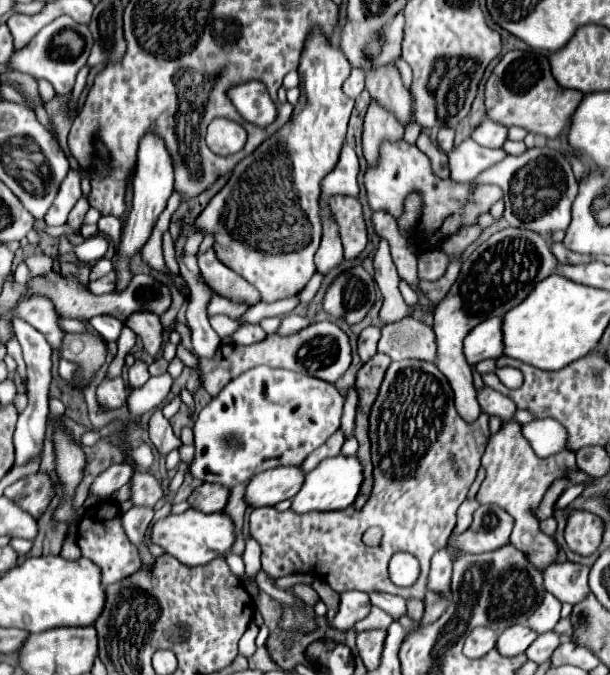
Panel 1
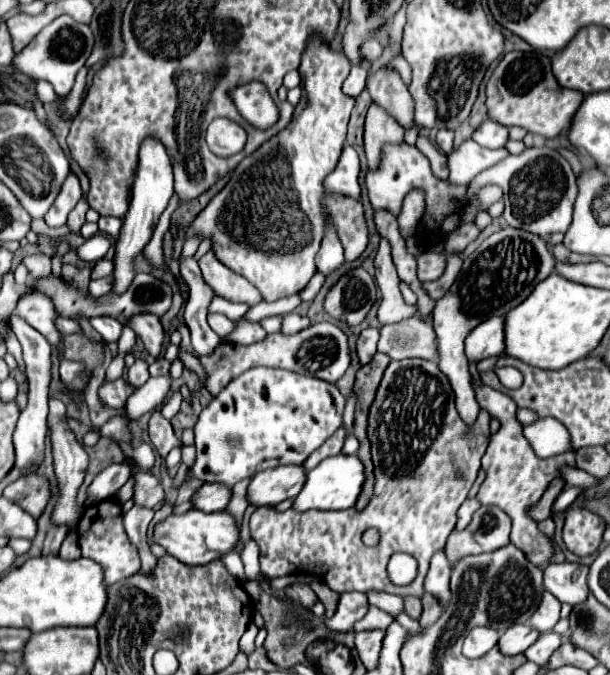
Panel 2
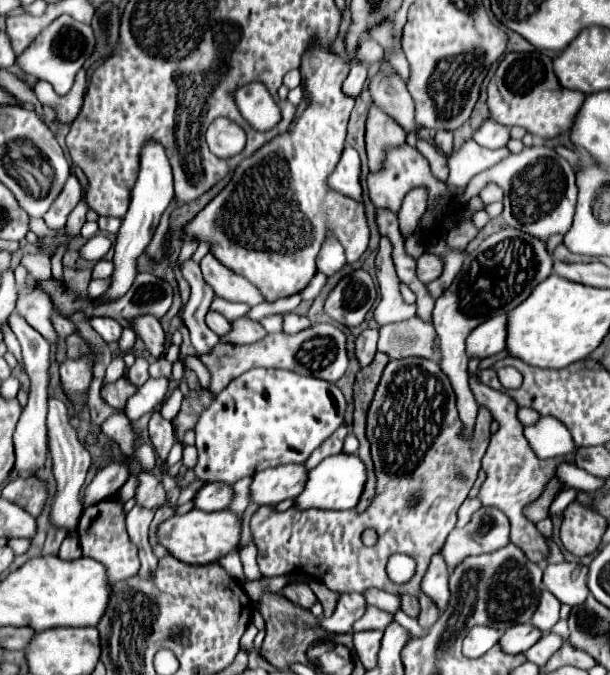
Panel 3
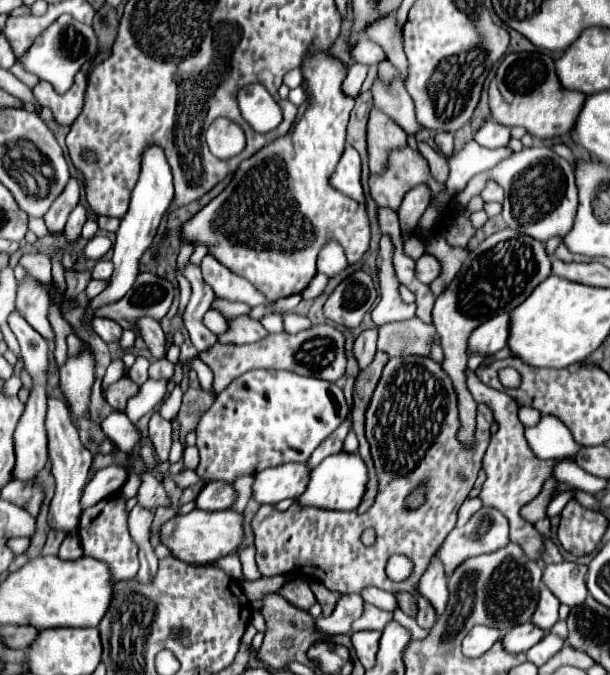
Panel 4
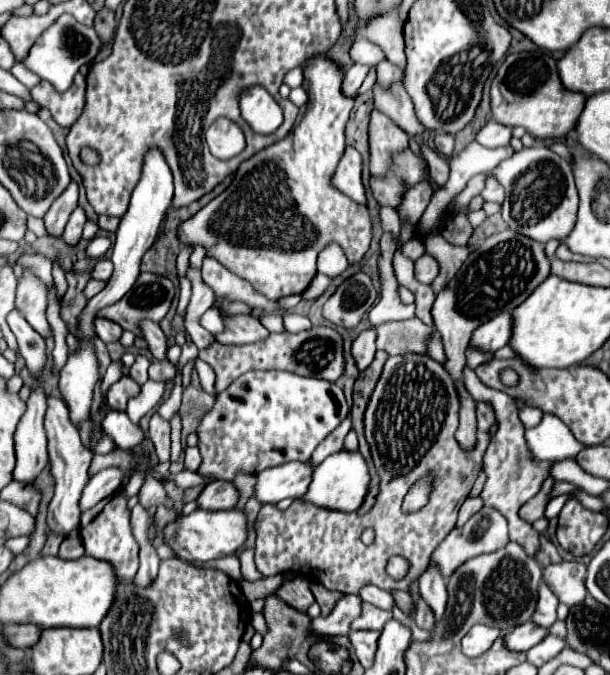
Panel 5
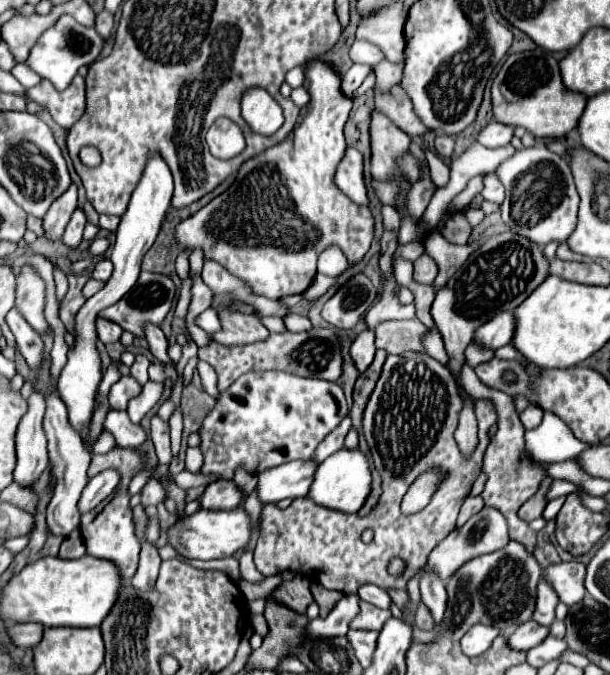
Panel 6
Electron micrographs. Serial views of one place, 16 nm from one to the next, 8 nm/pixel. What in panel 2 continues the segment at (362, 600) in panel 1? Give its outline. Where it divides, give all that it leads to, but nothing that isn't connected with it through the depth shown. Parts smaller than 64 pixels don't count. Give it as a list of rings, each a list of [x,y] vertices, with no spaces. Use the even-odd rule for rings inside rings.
[[[344,592],[334,618],[328,618],[326,626],[330,630],[348,632],[356,620],[366,616],[368,608],[370,608],[370,604],[368,604],[368,596],[364,592]]]

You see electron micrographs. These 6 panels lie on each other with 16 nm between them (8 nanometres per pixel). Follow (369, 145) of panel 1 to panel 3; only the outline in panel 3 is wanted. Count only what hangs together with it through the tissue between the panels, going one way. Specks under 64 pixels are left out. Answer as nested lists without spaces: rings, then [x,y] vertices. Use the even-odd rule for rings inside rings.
[[[372,104],[372,108],[368,110],[366,134],[364,134],[370,170],[372,172],[380,170],[382,158],[384,158],[384,148],[400,146],[400,144],[404,144],[404,138],[406,138],[404,128],[400,128],[400,124],[396,124],[386,112],[380,112],[380,108],[376,108]]]

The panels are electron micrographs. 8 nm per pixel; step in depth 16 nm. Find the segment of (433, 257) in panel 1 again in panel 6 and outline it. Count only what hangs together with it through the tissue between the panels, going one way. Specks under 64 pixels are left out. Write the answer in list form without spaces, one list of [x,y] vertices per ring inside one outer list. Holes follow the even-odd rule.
[[[422,254],[414,262],[414,278],[420,284],[432,284],[434,278],[436,278],[436,274],[438,274],[438,266],[436,266],[436,262],[428,254]]]

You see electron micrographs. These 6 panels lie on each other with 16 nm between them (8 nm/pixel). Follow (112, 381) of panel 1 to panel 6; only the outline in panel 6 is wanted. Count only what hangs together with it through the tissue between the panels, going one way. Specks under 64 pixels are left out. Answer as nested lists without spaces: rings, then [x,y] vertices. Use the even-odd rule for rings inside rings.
[[[122,376],[116,384],[112,384],[110,392],[108,392],[108,402],[110,408],[114,410],[126,410],[126,404],[130,398],[140,394],[140,384],[136,380],[132,380],[130,376]]]

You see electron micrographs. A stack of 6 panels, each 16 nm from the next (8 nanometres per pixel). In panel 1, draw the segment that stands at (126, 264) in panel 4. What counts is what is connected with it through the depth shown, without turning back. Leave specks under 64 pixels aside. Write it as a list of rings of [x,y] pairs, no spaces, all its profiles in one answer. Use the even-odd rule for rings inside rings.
[[[146,132],[138,144],[138,154],[136,154],[136,176],[134,176],[134,206],[132,212],[126,220],[122,238],[120,238],[120,246],[118,246],[118,266],[116,266],[116,274],[118,274],[118,286],[116,290],[124,290],[128,286],[128,282],[132,280],[132,272],[128,268],[128,260],[130,256],[138,254],[138,250],[144,246],[144,242],[150,238],[150,232],[160,216],[160,212],[166,208],[166,200],[170,198],[172,190],[174,190],[174,170],[172,170],[172,158],[166,150],[164,140],[156,134],[156,132]]]

